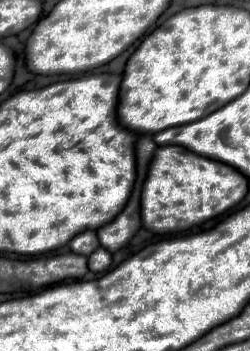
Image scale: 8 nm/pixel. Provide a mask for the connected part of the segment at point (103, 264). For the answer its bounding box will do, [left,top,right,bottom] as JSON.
[89,248,111,272]

